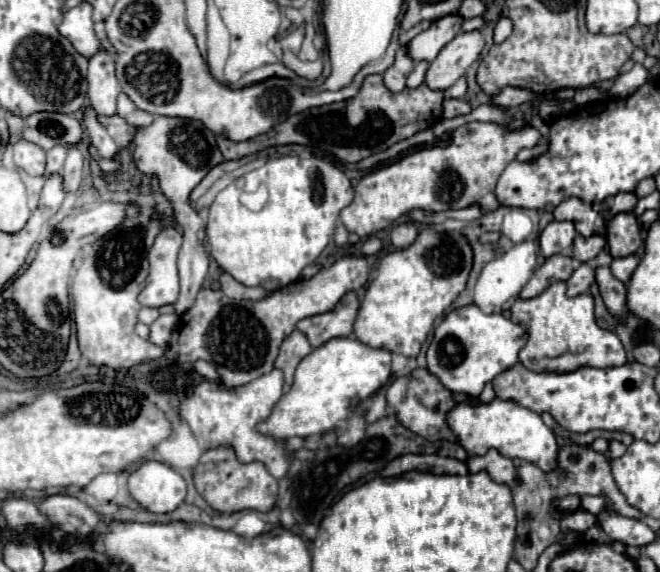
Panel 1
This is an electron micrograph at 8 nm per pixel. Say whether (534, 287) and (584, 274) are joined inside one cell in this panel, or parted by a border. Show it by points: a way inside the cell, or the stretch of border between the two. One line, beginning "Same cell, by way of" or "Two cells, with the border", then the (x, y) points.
Two cells, with the border (566, 282), (567, 279), (569, 279), (569, 277), (571, 277), (571, 275), (575, 272), (576, 265)

